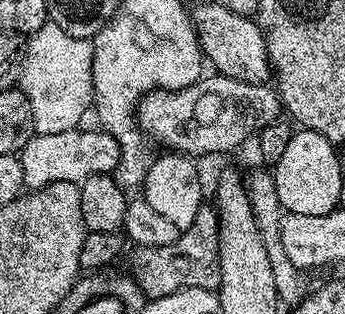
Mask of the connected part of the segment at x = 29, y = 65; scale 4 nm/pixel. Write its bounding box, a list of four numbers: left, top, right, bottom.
[21,22,95,134]

